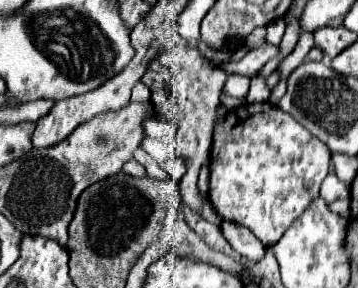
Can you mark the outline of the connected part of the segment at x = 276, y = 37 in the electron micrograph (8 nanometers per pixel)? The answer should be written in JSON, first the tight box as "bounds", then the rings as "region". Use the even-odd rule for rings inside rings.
{"bounds":[267,19,285,45],"region":[[[277,19],[269,24],[267,27],[267,41],[273,45],[279,45],[285,33],[285,21]]]}

